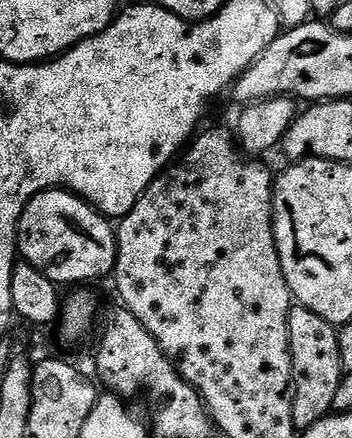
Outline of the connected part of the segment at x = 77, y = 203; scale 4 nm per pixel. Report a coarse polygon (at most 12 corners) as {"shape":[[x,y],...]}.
{"shape":[[63,188],[26,203],[20,260],[58,287],[117,267],[110,218]]}

